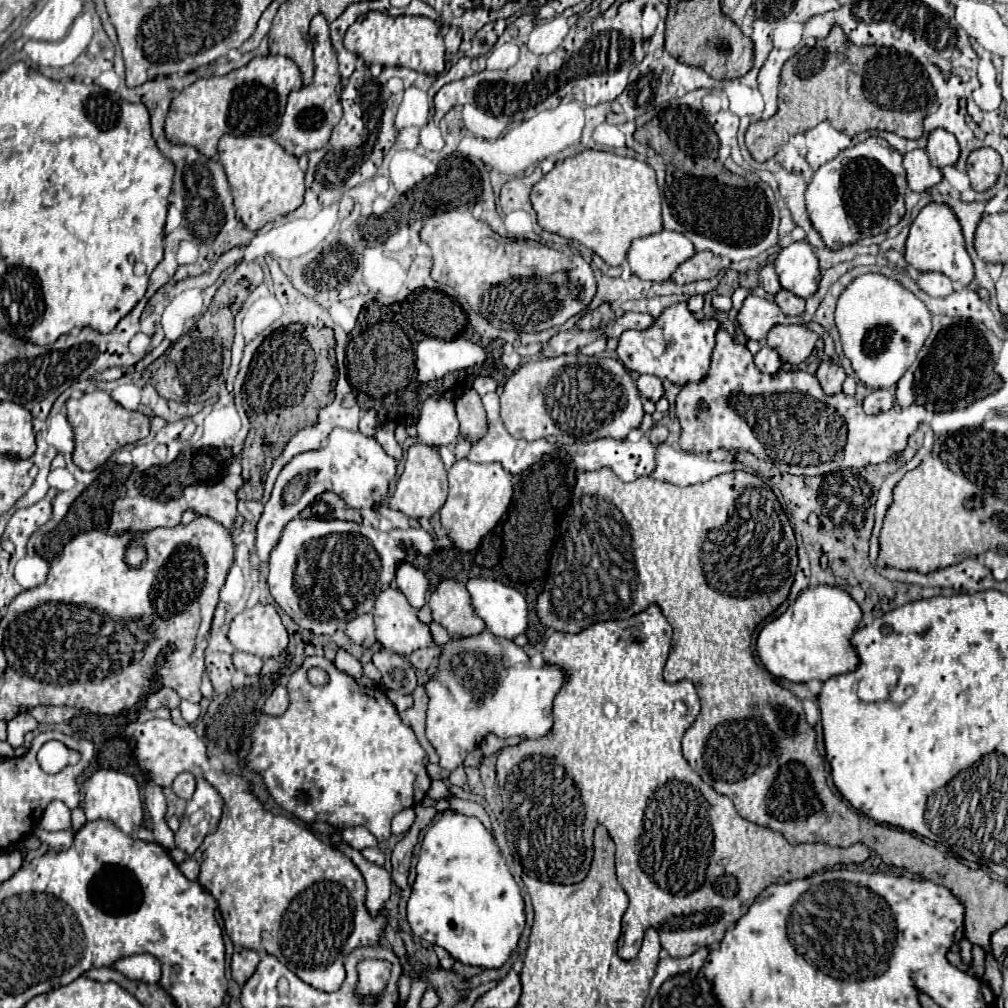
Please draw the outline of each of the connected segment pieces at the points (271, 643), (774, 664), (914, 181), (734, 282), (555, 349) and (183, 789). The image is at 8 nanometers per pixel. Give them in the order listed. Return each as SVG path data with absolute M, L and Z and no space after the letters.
M257 604L233 618L229 640L235 650L275 658L287 650L289 634L271 604Z
M815 586L803 590L783 616L769 622L757 638L757 654L761 664L781 680L807 684L811 680L829 680L837 674L853 672L859 656L851 644L851 636L861 622L861 608L843 590L833 586Z
M913 150L903 156L907 184L913 192L925 192L943 180L939 168L933 168L925 150Z
M727 270L715 292L717 292L717 294L727 294L727 296L731 296L731 294L737 290L737 286L739 286L739 274L737 274L735 270Z
M577 328L567 330L567 332L559 332L557 336L553 336L547 346L541 350L541 354L545 358L553 358L553 356L561 356L561 354L569 354L569 352L577 352L579 348L587 346L593 338L597 338L601 334L601 330L595 332L581 332Z
M181 772L173 784L171 784L171 790L183 798L183 800L191 800L193 792L195 792L195 776L191 776L191 772Z

